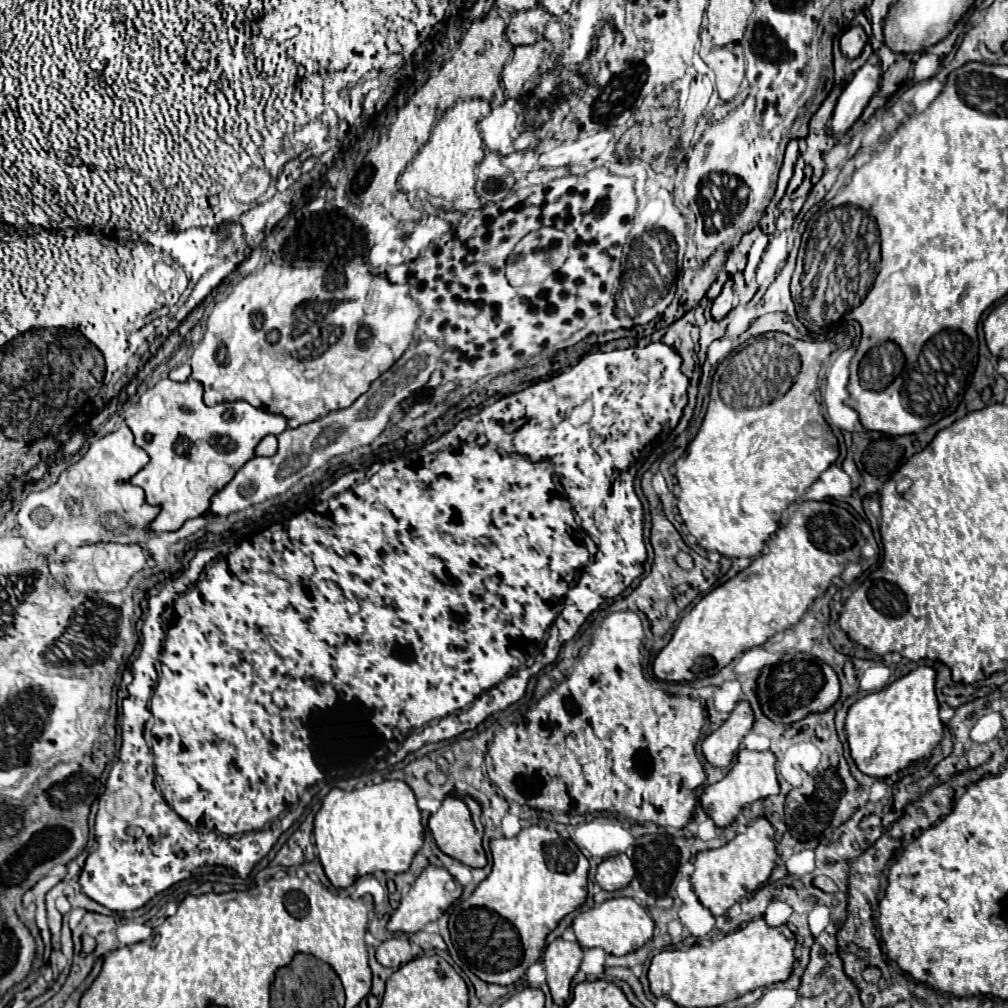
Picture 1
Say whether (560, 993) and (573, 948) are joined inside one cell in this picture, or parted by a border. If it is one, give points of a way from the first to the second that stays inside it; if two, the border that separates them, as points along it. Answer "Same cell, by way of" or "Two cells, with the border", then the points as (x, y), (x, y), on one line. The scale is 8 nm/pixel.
Same cell, by way of (561, 992)

